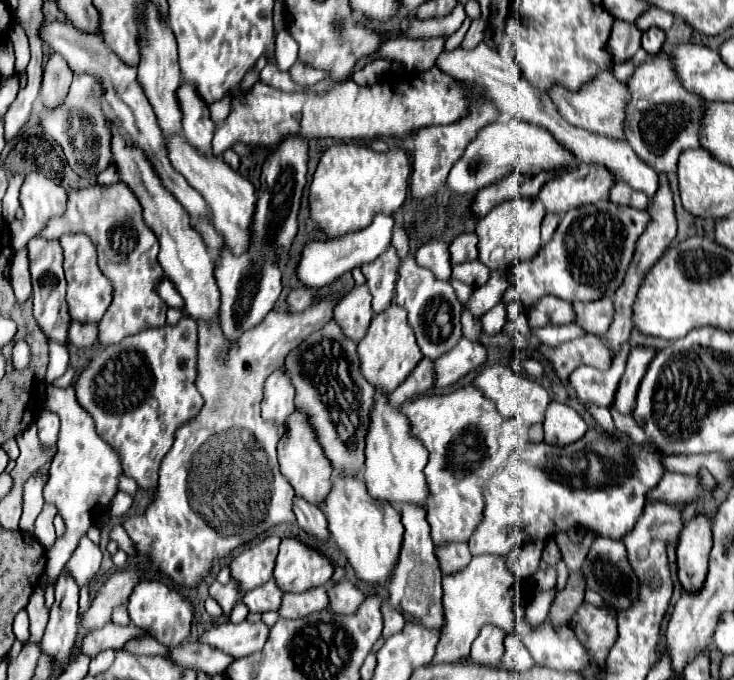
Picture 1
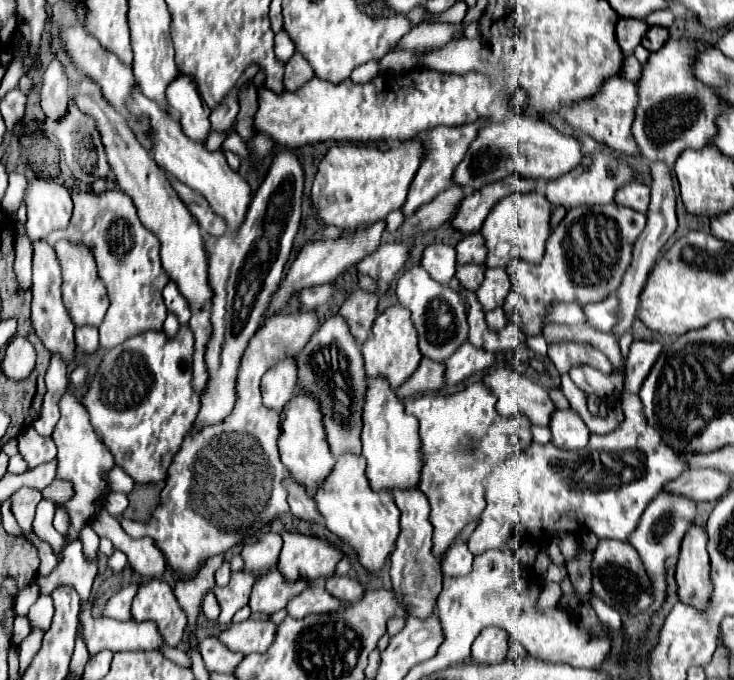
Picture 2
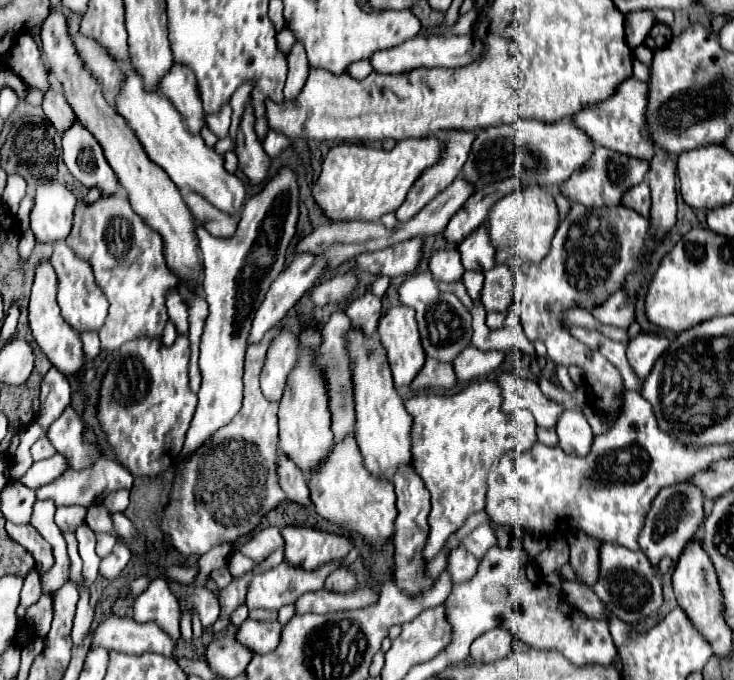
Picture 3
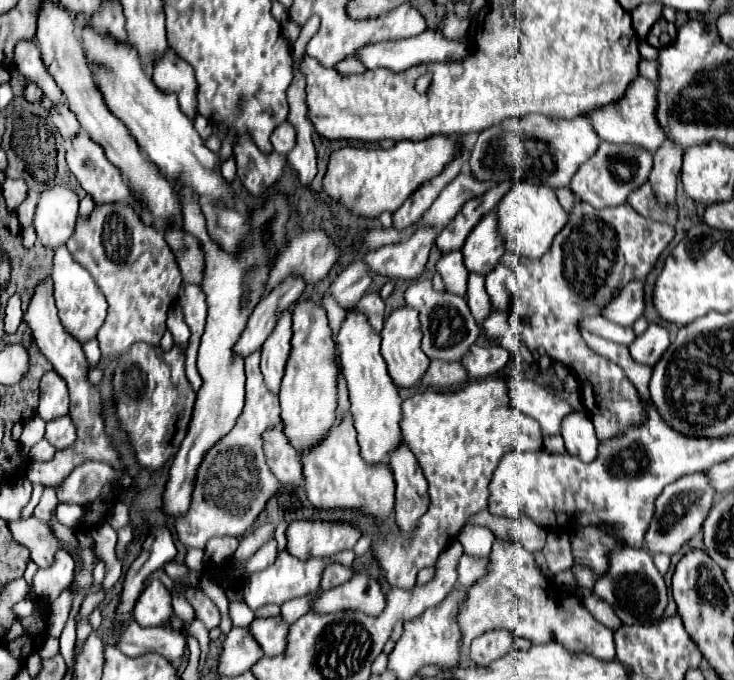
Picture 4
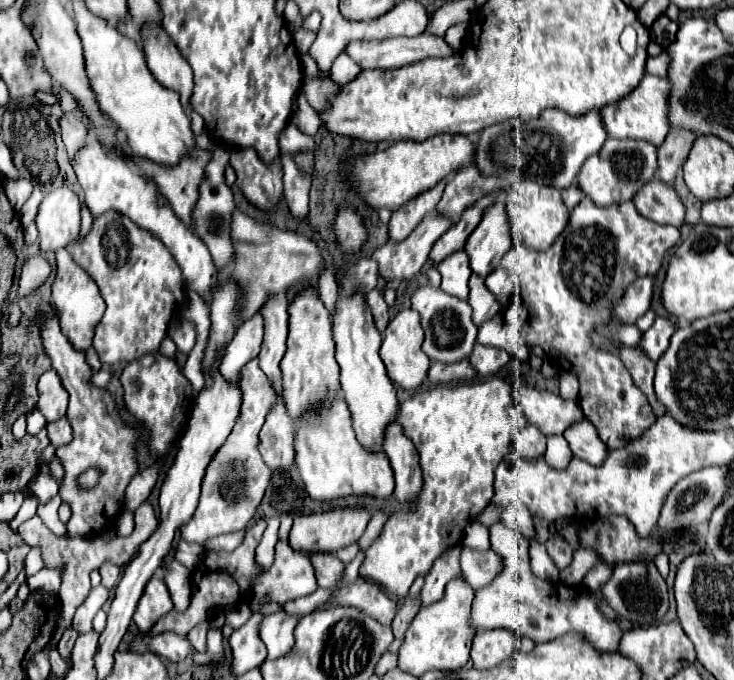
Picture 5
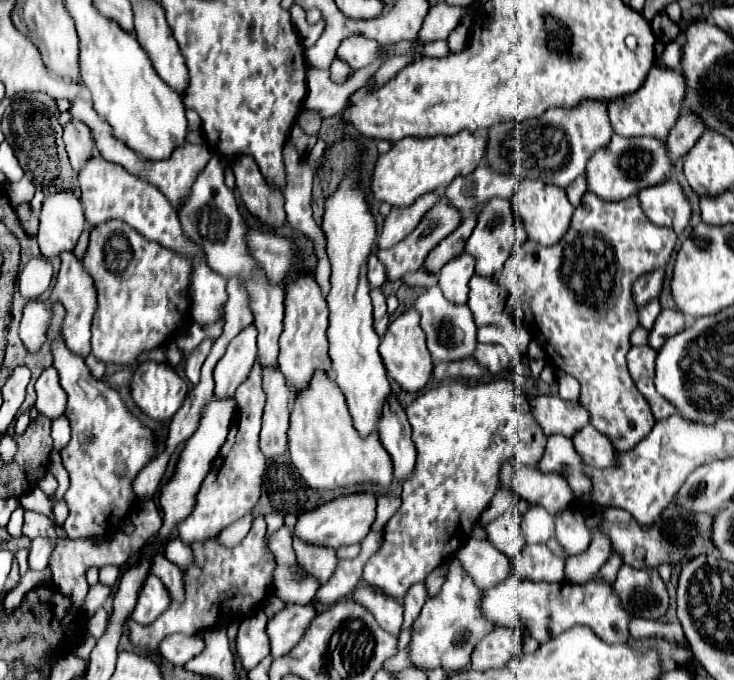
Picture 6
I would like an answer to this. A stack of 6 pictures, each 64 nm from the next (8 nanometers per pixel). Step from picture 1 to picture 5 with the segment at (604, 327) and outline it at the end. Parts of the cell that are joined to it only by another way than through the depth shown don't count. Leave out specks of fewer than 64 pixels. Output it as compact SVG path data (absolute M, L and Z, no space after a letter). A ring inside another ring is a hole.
M642 276L636 282L632 282L632 286L628 286L624 294L624 302L620 302L620 306L616 308L616 318L620 318L620 322L624 324L634 324L636 318L650 308L652 292L654 276Z

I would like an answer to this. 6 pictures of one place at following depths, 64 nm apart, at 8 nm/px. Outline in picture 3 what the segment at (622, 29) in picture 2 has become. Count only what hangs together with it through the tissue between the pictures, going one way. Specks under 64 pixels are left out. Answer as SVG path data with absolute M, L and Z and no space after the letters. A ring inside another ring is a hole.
M636 10L636 12L628 14L626 16L628 46L632 46L632 48L640 46L654 24L656 24L656 18L654 18L652 10Z

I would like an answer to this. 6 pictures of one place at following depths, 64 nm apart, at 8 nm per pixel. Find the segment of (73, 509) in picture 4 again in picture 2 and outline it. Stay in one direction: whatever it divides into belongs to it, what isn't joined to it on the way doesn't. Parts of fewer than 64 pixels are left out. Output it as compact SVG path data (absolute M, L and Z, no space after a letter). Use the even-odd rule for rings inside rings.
M58 508L56 510L56 516L54 516L54 528L60 532L60 534L68 534L68 528L70 528L70 516L66 510Z

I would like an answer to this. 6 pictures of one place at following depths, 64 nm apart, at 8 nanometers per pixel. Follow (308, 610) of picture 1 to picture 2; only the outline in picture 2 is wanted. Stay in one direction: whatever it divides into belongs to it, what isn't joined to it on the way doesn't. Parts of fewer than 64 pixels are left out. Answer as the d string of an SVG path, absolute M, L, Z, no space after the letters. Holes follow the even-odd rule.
M318 580L316 584L312 584L310 588L306 588L302 594L298 594L296 598L292 598L286 606L288 616L292 618L304 618L308 614L324 614L324 612L332 612L332 610L346 610L352 604L340 602L338 598L332 598L332 594L326 592L324 588L324 580Z

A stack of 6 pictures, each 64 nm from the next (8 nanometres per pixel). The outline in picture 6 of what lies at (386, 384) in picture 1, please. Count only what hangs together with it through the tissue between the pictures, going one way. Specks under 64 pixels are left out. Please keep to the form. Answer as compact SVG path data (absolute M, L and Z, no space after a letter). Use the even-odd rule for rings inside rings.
M406 310L398 316L390 326L380 344L380 356L388 374L406 390L406 392L420 392L432 376L432 356L426 346L426 334L420 326L420 314L416 310Z

